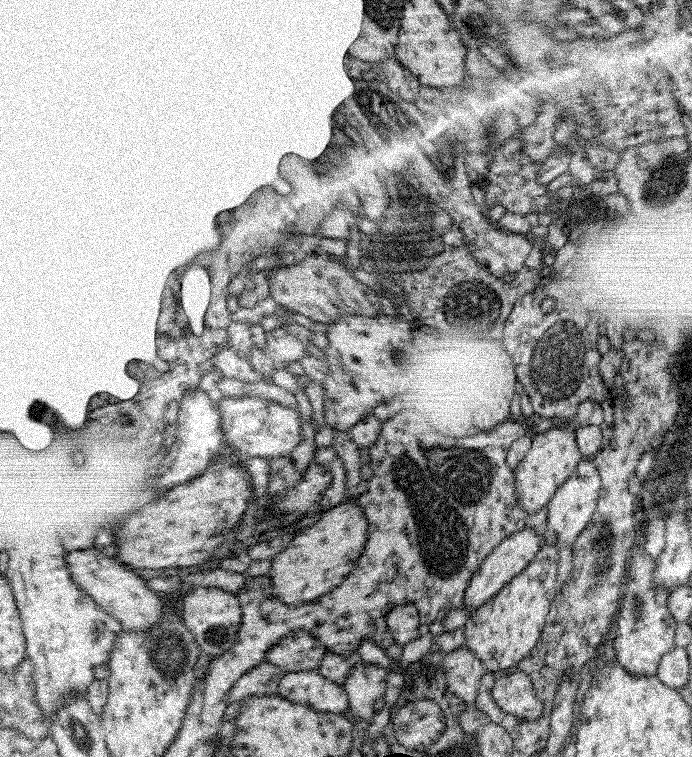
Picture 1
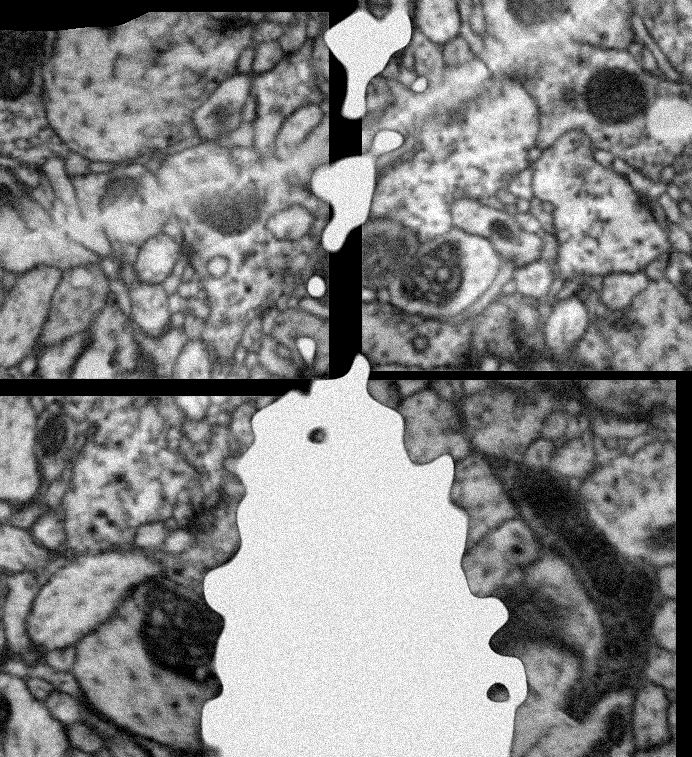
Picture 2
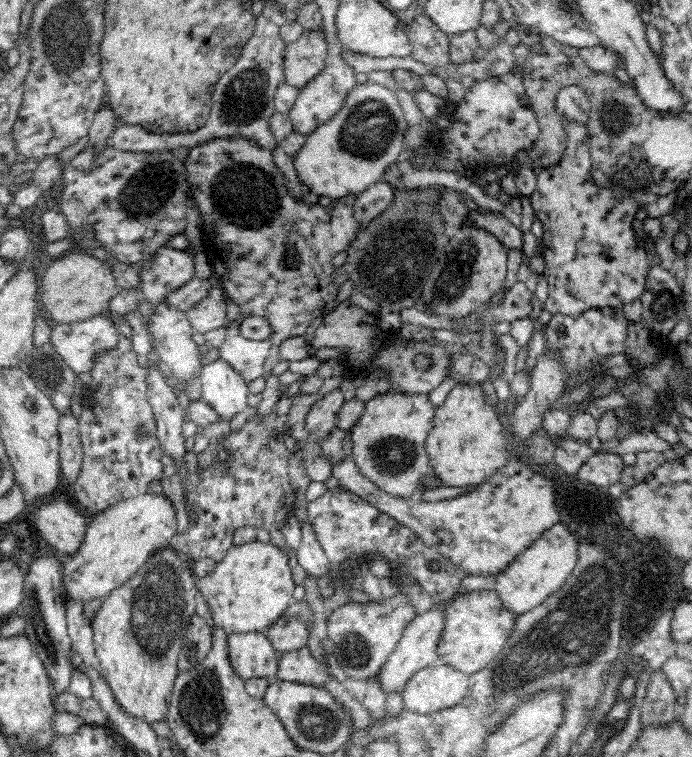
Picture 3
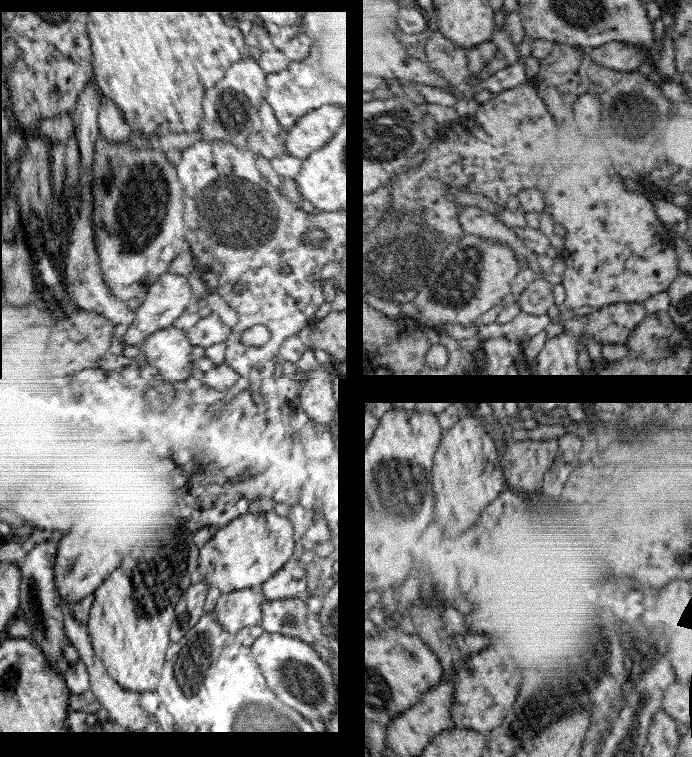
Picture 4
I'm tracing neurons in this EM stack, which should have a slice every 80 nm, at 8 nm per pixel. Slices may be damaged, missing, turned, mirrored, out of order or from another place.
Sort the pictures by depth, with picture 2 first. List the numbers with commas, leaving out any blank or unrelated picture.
2, 4, 3, 1

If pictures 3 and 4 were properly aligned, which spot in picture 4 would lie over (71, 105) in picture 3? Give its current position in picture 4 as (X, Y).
(60, 50)

